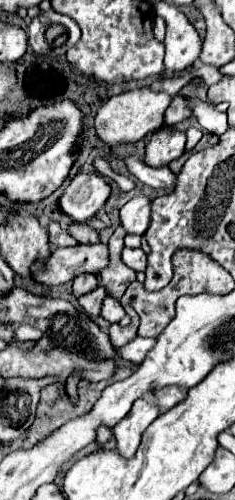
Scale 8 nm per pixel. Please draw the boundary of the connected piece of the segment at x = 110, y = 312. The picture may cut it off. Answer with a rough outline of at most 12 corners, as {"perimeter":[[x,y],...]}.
{"perimeter":[[106,296],[102,316],[110,324],[126,316],[116,298]]}

